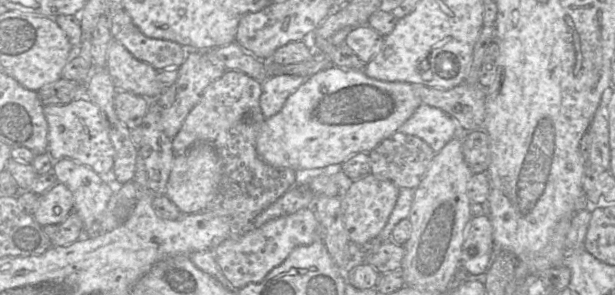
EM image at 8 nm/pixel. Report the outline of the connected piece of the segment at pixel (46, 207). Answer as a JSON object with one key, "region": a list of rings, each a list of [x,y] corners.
{"region":[[[58,183],[48,192],[39,195],[39,206],[33,213],[33,218],[42,227],[59,225],[74,209],[72,192],[61,183]]]}

